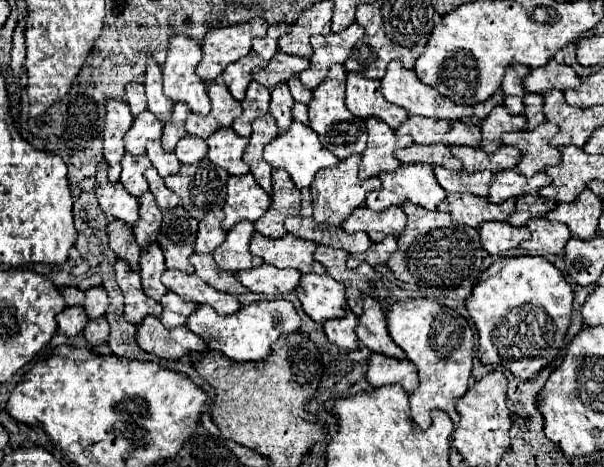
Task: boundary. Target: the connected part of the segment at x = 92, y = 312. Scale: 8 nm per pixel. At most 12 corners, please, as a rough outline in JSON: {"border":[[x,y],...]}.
{"border":[[103,285],[85,291],[89,319],[107,311],[107,291]]}

